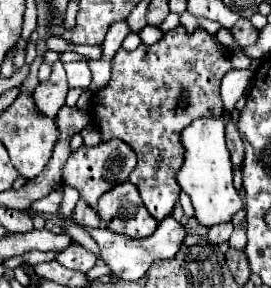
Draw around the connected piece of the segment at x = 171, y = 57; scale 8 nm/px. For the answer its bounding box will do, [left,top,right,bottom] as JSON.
[92,26,230,222]

